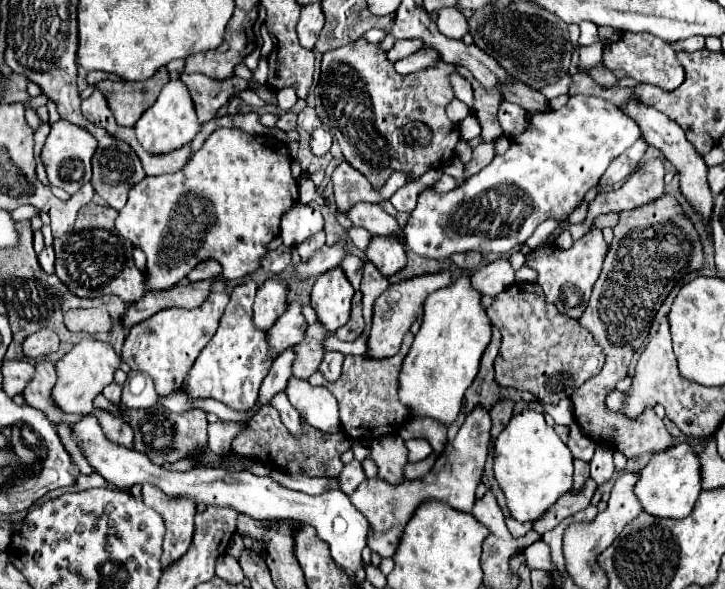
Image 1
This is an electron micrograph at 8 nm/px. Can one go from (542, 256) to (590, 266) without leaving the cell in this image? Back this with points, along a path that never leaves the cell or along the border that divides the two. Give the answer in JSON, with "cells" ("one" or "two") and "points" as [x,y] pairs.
{"cells":"one","points":[[575,270]]}

